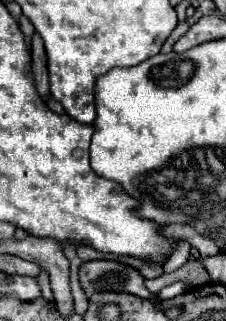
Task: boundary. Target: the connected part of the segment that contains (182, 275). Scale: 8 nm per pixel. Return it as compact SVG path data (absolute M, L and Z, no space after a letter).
M186 261L180 269L172 271L172 273L164 273L162 277L158 279L152 279L152 281L146 281L146 287L152 291L152 293L158 293L162 287L174 283L174 281L188 281L192 285L204 285L210 281L206 269L202 267L200 261Z

